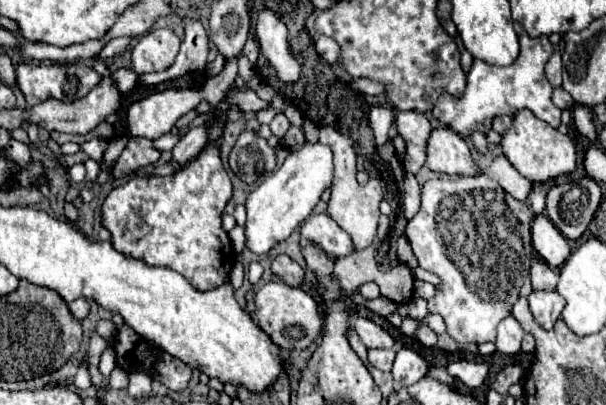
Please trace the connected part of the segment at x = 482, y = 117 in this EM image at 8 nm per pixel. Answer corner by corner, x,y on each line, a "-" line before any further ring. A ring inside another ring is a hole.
514,22
514,30
520,36
520,54
510,66
490,66
484,60
474,60
470,72
466,74
466,88
458,98
452,98
448,92
442,92
434,106
434,116
448,124
452,130
468,136
474,130
488,132
492,120
502,114
516,114
522,108
534,112
536,118
544,120
552,128
560,126
560,110
552,102
552,86
546,80
544,64
552,56
552,44
548,36
530,38
520,22

